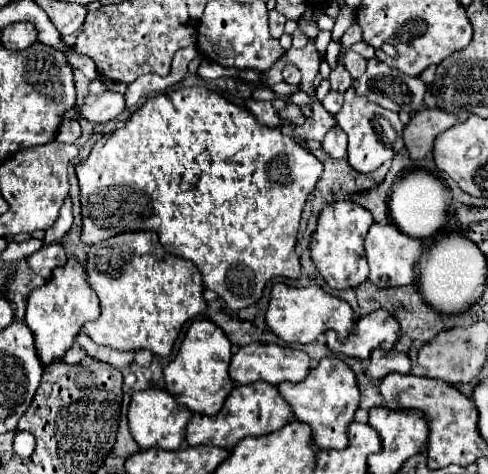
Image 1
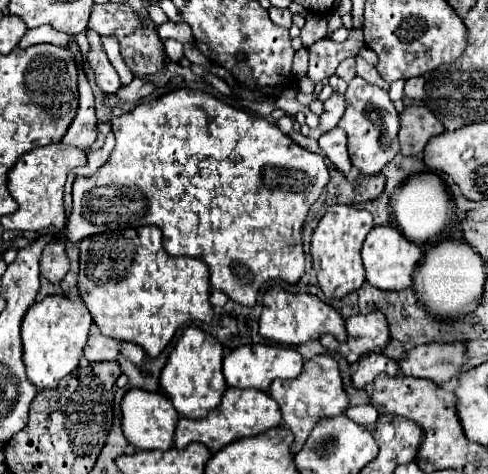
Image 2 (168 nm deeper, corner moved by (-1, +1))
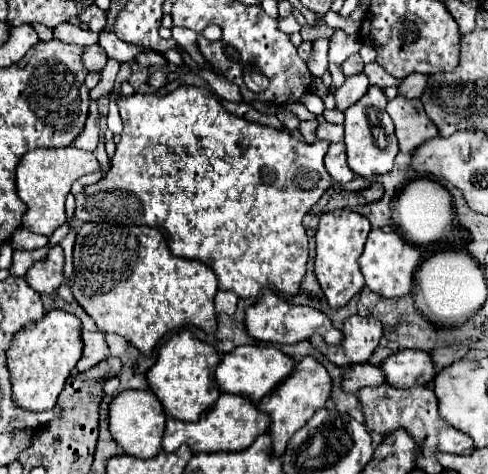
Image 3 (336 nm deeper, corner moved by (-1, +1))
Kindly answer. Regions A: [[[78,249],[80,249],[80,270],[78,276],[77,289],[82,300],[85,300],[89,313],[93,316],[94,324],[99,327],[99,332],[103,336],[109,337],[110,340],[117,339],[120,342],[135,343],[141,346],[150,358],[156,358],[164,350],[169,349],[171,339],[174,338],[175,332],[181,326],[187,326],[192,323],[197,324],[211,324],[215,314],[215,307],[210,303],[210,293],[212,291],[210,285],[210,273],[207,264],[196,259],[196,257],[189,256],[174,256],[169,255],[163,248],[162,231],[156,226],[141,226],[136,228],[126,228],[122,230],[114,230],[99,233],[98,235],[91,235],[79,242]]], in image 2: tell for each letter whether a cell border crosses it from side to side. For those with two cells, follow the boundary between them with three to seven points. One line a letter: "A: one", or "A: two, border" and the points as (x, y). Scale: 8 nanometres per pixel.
A: one

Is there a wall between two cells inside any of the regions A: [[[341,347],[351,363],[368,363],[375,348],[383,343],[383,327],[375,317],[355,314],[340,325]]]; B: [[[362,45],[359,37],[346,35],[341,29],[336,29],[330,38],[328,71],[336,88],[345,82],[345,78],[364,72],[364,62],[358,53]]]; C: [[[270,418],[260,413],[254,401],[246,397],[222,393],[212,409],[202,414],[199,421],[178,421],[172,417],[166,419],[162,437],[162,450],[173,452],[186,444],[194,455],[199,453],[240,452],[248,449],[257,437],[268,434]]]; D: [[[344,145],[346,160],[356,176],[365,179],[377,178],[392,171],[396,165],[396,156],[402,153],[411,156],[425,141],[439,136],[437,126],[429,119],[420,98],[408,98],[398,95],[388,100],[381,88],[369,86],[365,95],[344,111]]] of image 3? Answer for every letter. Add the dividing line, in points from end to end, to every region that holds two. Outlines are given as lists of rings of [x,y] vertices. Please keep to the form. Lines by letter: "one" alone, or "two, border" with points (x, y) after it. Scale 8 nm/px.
A: one
B: two, border (357, 53), (351, 54), (340, 65), (341, 71), (346, 77)
C: one
D: two, border (388, 100), (385, 110), (392, 121), (397, 146), (400, 151)

